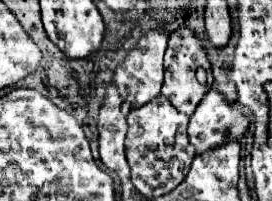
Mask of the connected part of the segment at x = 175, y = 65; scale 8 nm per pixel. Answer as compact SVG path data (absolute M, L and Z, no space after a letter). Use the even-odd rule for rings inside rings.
M187 26L175 30L171 36L169 36L169 46L167 46L167 52L165 52L165 82L163 82L163 96L167 96L171 100L171 104L191 116L195 112L195 106L199 104L199 100L211 90L213 86L213 74L211 74L211 62L207 58L207 52L201 44L201 40L195 36L195 32ZM203 68L207 72L207 78L205 82L199 82L197 78L197 70Z

